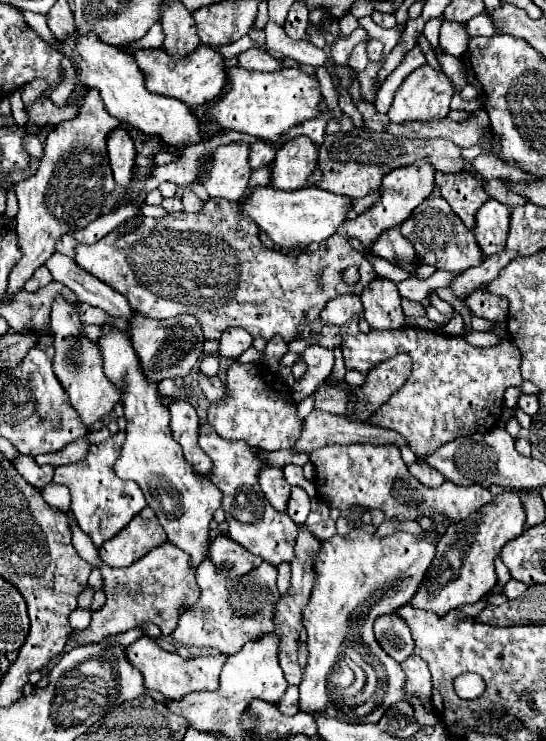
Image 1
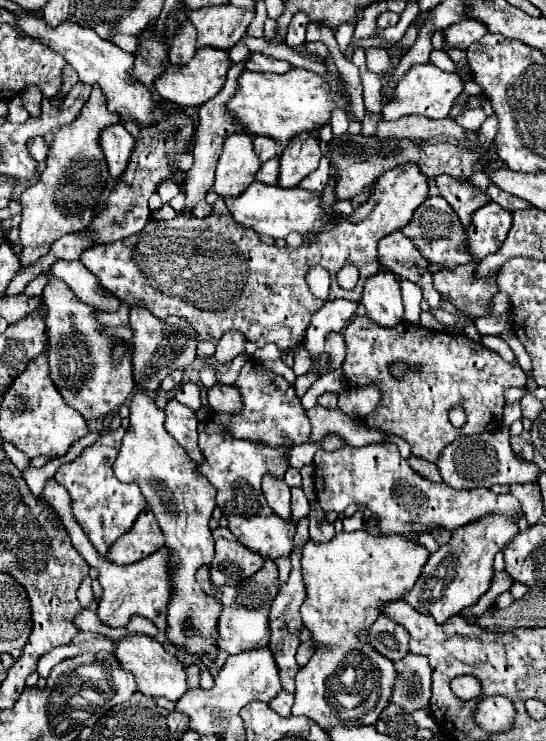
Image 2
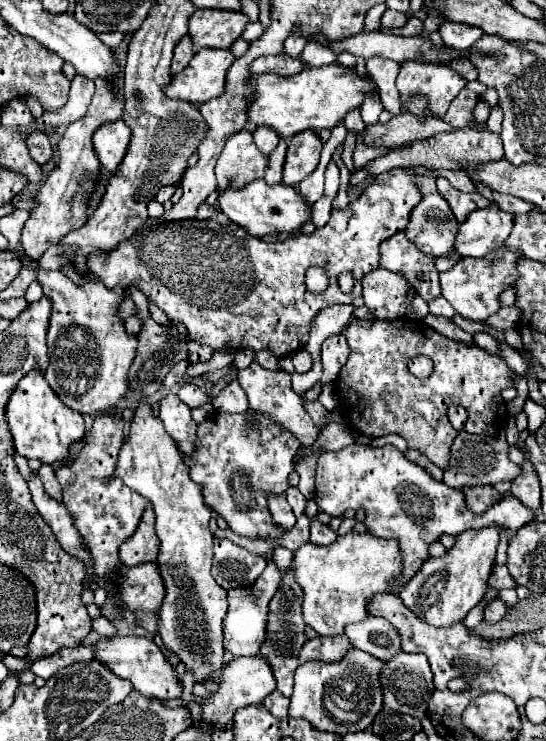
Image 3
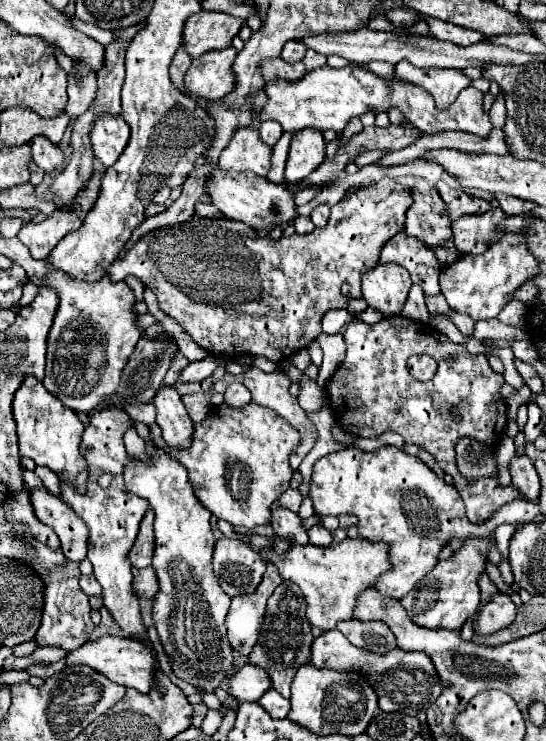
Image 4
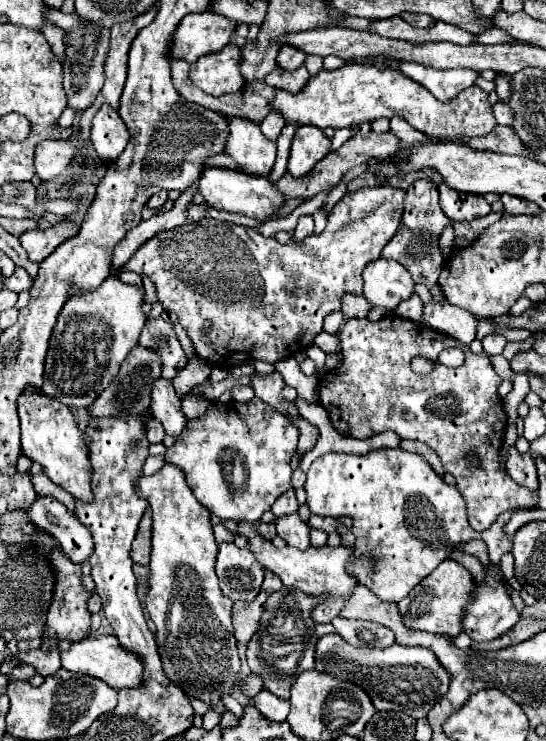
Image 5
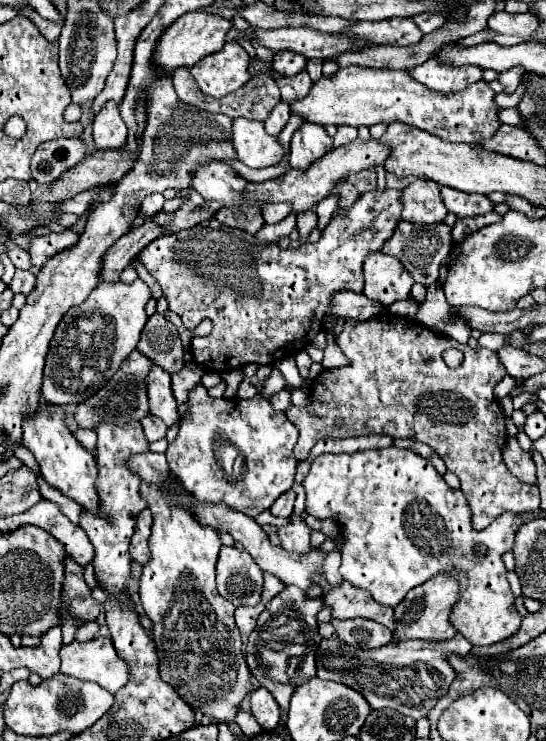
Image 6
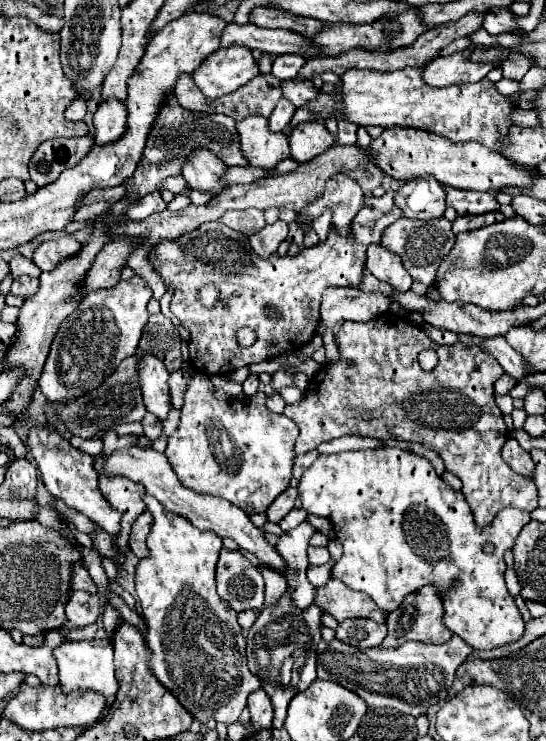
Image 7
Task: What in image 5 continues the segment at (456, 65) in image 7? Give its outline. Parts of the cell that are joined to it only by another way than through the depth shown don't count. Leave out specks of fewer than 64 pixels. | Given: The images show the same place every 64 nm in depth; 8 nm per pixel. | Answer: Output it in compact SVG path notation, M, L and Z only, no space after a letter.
M400 62L398 70L408 76L410 80L422 84L426 90L430 90L440 102L448 102L456 98L462 90L474 84L478 74L468 68L456 68L456 70L434 70L412 62Z

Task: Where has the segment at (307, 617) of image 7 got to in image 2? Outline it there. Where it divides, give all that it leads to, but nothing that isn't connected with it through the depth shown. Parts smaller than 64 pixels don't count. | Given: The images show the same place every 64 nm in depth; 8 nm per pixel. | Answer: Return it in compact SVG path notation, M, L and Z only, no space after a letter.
M294 546L292 554L290 554L290 560L292 560L292 572L290 572L290 580L280 586L280 592L278 596L274 598L272 606L270 606L270 630L272 630L272 638L270 638L270 648L274 652L274 658L276 658L276 664L278 664L278 670L280 670L280 680L282 680L282 688L286 692L294 692L294 686L296 686L296 670L298 664L296 664L296 648L300 646L300 632L302 632L302 620L300 620L300 606L302 602L306 600L306 588L304 588L304 580L302 580L302 568L300 568L300 552L302 552L302 546Z

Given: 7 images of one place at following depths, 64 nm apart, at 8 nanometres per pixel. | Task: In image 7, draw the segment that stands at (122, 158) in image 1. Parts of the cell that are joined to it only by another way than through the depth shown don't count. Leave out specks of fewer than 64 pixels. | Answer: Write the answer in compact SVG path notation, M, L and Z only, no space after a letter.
M104 100L96 114L94 114L94 142L104 146L104 144L112 144L116 140L120 140L120 136L126 134L128 130L128 112L126 112L126 104L120 100Z

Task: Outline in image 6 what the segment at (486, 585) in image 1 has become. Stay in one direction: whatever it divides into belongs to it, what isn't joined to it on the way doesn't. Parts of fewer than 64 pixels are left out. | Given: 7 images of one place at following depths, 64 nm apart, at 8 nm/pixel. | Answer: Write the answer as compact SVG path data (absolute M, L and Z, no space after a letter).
M450 572L432 576L424 584L412 588L408 592L408 596L394 608L394 614L396 614L394 640L398 642L398 640L406 640L406 638L422 638L422 640L440 642L440 640L454 638L458 632L456 632L456 628L452 628L450 610L458 598L460 598L460 582Z

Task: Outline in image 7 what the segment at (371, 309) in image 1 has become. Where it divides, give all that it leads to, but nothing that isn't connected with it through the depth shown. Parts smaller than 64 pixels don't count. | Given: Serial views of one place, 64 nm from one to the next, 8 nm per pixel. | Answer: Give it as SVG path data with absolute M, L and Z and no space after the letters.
M378 244L368 246L366 270L378 280L392 286L394 292L408 292L412 286L412 276L404 270L400 256Z

